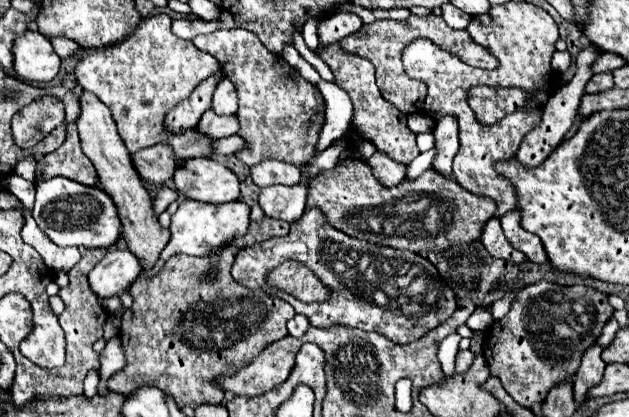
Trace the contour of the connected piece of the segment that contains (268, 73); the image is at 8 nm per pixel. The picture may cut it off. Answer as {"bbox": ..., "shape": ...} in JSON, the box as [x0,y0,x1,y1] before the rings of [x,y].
{"bbox":[192,30,326,168],"shape":[[[216,30],[212,34],[196,36],[192,44],[224,64],[224,74],[238,92],[238,136],[246,142],[246,148],[238,150],[234,156],[246,166],[254,166],[264,160],[290,162],[298,168],[308,164],[308,160],[316,154],[320,130],[326,120],[326,104],[316,88],[306,82],[284,58],[268,52],[260,44],[258,36],[248,30]]]}

